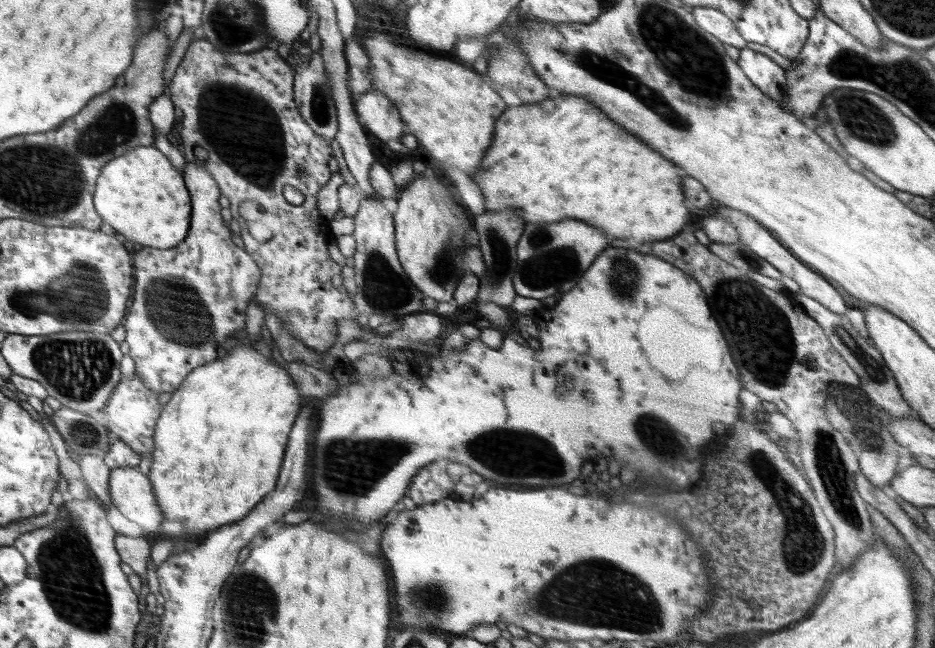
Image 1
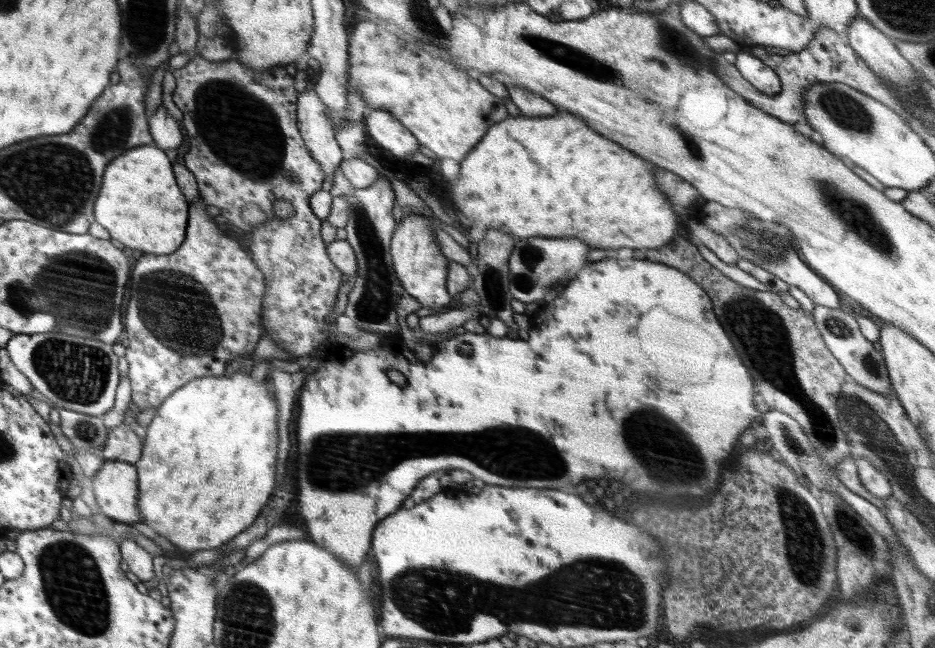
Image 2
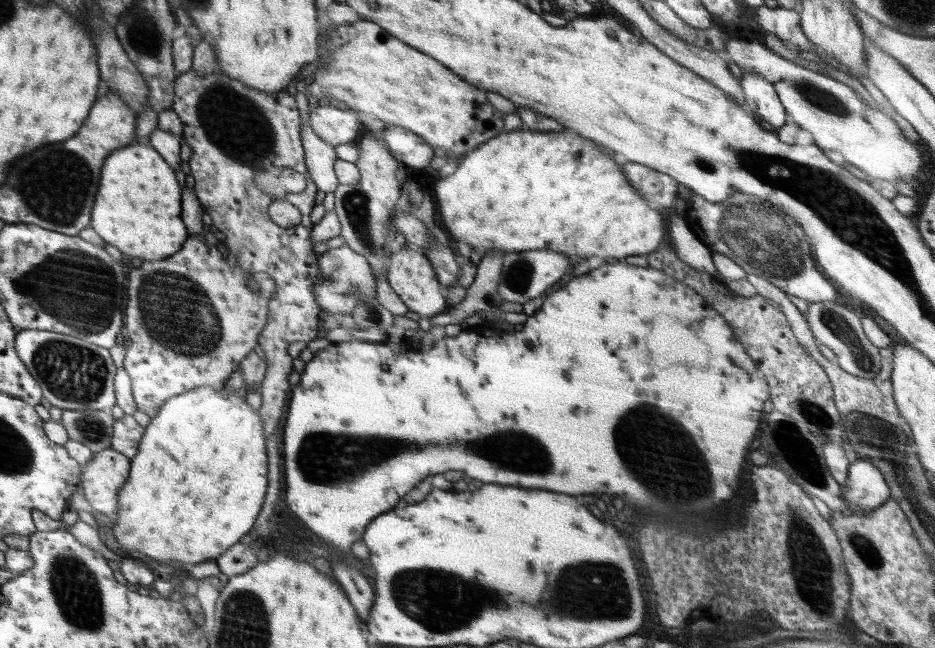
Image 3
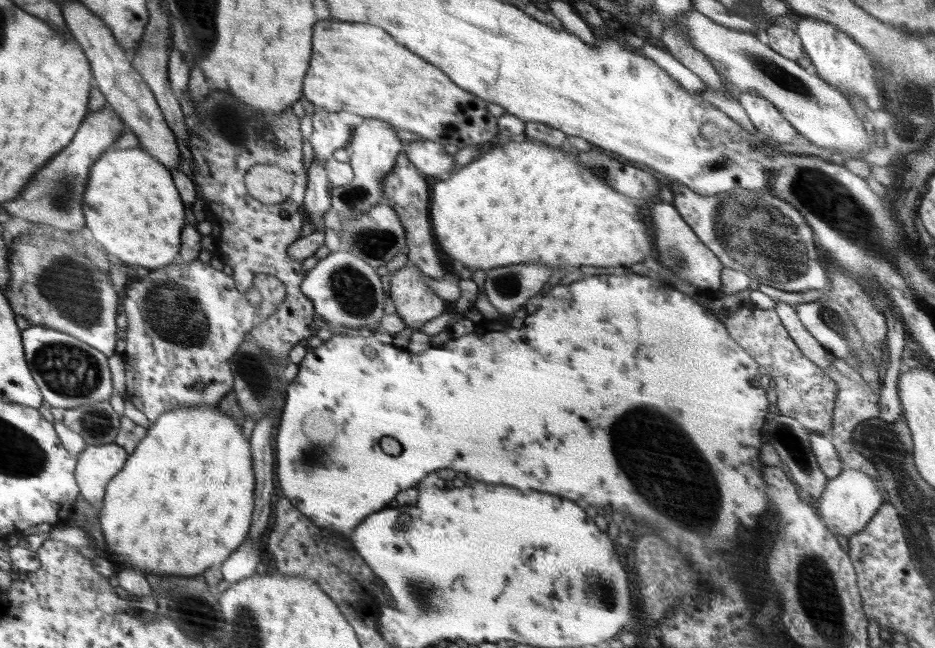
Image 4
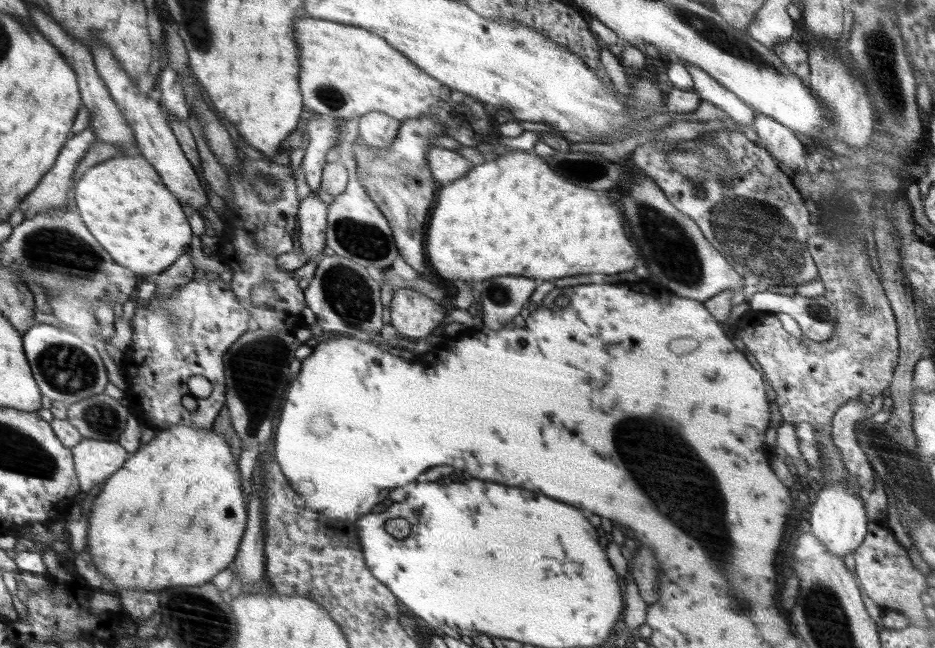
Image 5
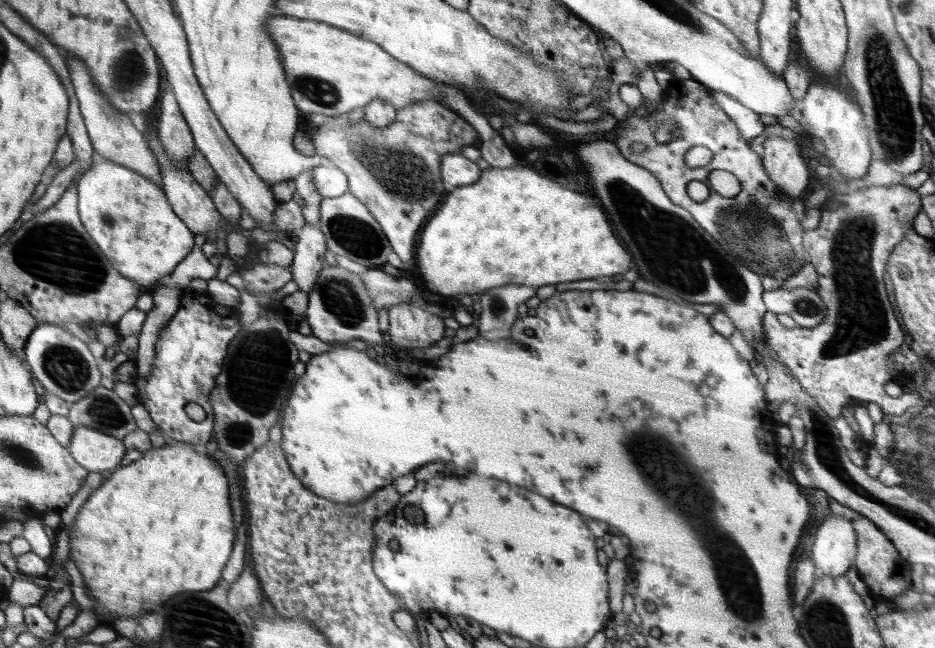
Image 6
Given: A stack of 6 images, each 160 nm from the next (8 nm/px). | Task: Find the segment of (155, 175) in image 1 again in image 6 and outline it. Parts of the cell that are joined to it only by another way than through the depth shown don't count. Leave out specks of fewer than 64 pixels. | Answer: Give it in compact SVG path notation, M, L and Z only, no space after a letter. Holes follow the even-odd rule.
M112 161L92 164L80 177L78 209L84 229L128 280L152 286L192 251L195 234L171 207L166 192L149 178Z

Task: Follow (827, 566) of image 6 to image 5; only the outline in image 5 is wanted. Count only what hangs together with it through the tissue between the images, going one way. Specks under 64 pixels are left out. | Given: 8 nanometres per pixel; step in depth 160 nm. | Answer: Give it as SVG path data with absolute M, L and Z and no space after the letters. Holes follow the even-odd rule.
M833 482L825 485L818 494L818 500L812 506L812 516L810 516L810 528L813 535L824 543L824 546L834 556L846 556L856 550L862 544L867 533L869 523L864 506L865 497L860 494L860 486L853 484L841 484Z

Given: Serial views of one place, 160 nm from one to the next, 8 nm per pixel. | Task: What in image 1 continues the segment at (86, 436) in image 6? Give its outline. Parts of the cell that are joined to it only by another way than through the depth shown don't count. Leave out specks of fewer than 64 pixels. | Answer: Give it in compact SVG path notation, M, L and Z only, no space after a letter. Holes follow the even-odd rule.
M113 468L108 492L114 507L128 520L154 534L164 520L150 477L138 468Z

